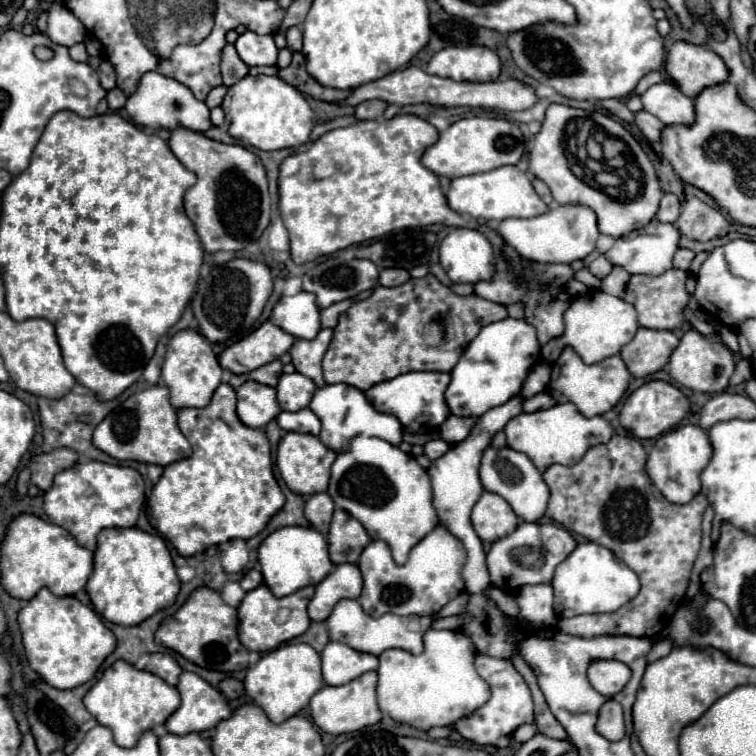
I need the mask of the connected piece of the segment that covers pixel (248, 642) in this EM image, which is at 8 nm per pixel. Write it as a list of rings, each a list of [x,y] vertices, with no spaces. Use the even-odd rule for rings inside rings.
[[[259,585],[255,591],[249,591],[237,609],[239,611],[239,641],[249,651],[263,653],[263,651],[277,649],[281,643],[287,643],[287,641],[303,635],[311,625],[311,619],[307,615],[307,603],[311,601],[313,593],[315,593],[313,587],[305,587],[293,595],[275,597],[267,585]],[[286,607],[291,609],[289,621],[287,621]]]

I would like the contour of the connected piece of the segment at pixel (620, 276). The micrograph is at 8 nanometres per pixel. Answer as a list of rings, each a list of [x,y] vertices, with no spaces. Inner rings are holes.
[[[613,267],[613,271],[601,281],[601,291],[615,295],[615,297],[623,297],[625,295],[625,285],[629,281],[629,273],[623,271],[621,267]]]

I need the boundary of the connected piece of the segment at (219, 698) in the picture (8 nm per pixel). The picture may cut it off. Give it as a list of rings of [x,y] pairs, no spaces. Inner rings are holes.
[[[183,671],[177,689],[181,693],[181,705],[165,723],[169,733],[187,735],[193,731],[207,731],[231,717],[231,707],[221,691],[211,687],[199,675]]]

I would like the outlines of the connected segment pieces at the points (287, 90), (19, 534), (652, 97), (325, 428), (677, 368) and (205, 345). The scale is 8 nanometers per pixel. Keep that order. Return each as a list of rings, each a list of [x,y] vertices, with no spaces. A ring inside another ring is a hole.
[[[243,77],[239,83],[229,87],[227,97],[221,103],[225,111],[225,129],[233,139],[239,139],[255,149],[275,151],[295,147],[309,139],[313,127],[313,111],[305,97],[279,77]]]
[[[19,515],[9,525],[1,545],[1,581],[11,597],[29,601],[41,587],[47,587],[57,597],[71,597],[85,587],[91,571],[93,551],[81,547],[63,527],[35,515]]]
[[[657,83],[651,85],[643,95],[643,109],[655,115],[665,125],[671,123],[691,123],[695,119],[693,99],[683,95],[675,83]]]
[[[325,385],[315,391],[309,409],[319,417],[321,421],[321,433],[319,439],[325,447],[331,447],[335,453],[343,453],[349,449],[349,443],[357,435],[365,437],[379,437],[391,445],[399,445],[403,437],[403,425],[393,415],[383,415],[367,403],[367,397],[363,391],[351,387],[351,385]]]
[[[695,329],[685,331],[679,347],[671,353],[671,359],[669,359],[669,375],[673,377],[673,381],[701,393],[723,393],[729,385],[733,371],[735,371],[733,351],[727,349],[721,341],[717,343],[709,341]]]
[[[183,329],[171,337],[171,341],[167,345],[165,363],[161,369],[161,379],[171,391],[171,405],[175,409],[209,405],[215,389],[221,383],[221,373],[223,371],[211,349],[211,343],[201,333],[197,333],[193,329]]]

